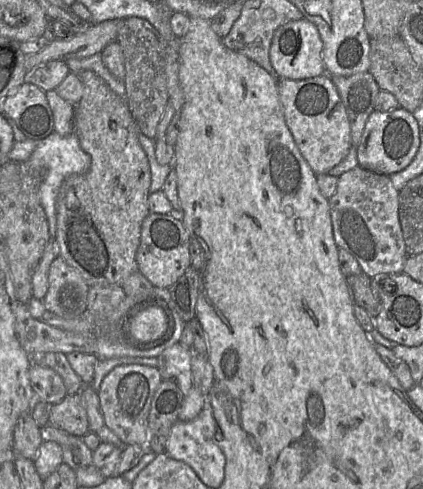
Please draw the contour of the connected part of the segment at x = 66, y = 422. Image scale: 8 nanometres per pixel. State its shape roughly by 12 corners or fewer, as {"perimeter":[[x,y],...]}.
{"perimeter":[[80,393],[52,405],[48,424],[76,437],[88,434]]}

